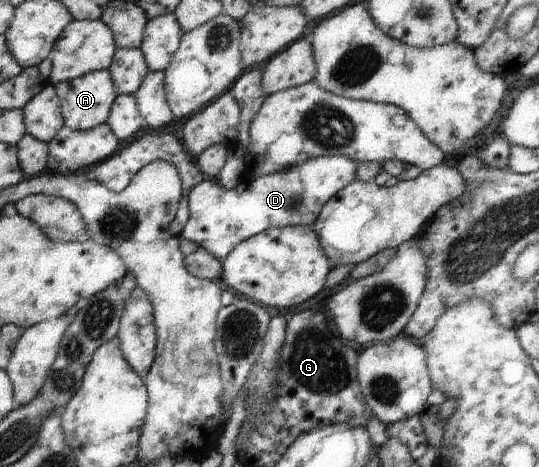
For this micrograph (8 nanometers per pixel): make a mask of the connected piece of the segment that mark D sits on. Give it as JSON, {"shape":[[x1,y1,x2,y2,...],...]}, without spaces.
{"shape":[[319,156,285,171,262,176,253,179,253,181,241,181,237,184,237,187,230,190,214,184,211,180,203,180,190,191,188,197,189,219,179,237,196,243,199,249,203,248,211,253,213,257,223,261,238,243,269,228,311,227,317,216,322,212,324,203,327,203,340,189,356,179,356,165,356,162,345,156]]}

